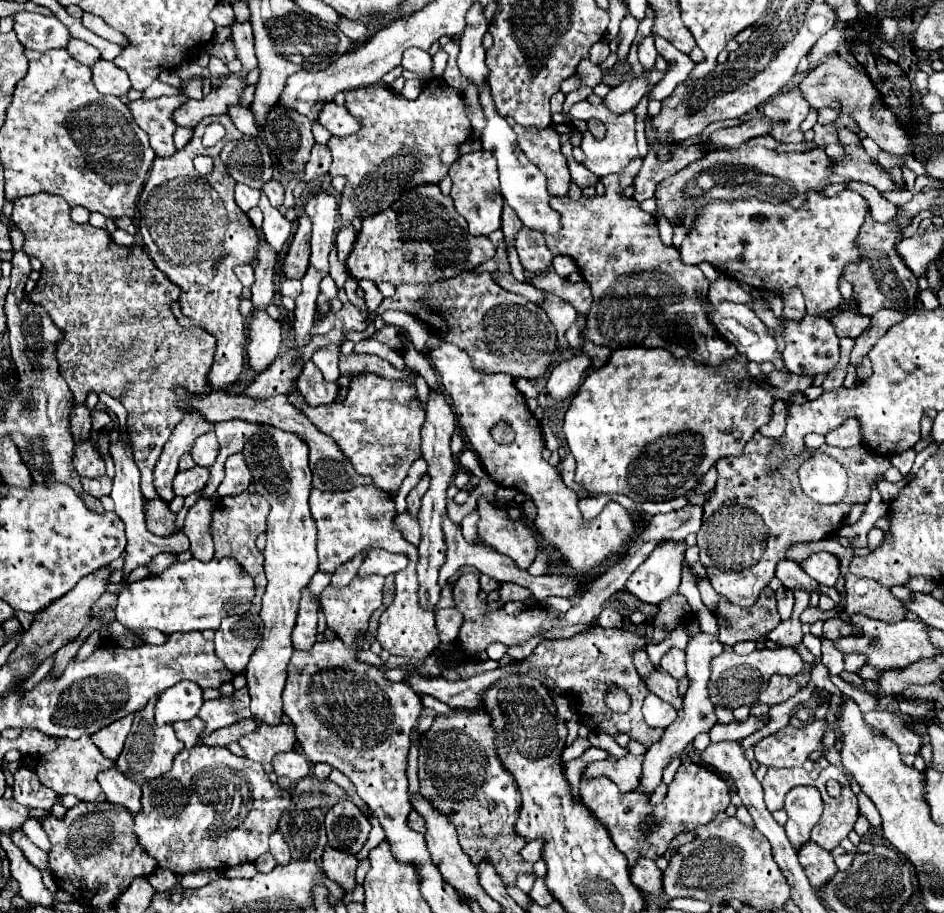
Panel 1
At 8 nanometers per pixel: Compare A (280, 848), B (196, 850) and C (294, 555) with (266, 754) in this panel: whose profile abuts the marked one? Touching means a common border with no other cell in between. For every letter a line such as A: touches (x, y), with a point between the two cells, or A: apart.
A: apart
B: touches (253, 760)
C: touches (270, 725)

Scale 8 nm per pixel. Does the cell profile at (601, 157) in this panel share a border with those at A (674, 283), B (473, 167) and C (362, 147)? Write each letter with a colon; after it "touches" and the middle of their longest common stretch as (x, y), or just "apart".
A: touches (622, 169)
B: apart
C: apart

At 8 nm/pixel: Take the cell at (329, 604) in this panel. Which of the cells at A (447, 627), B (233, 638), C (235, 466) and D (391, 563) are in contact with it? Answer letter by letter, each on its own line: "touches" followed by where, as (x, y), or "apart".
A: apart
B: apart
C: apart
D: touches (371, 575)

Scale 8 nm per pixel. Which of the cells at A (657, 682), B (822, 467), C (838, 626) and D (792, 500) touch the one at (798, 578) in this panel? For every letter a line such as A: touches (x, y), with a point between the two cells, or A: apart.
A: apart
B: apart
C: apart
D: touches (776, 565)

